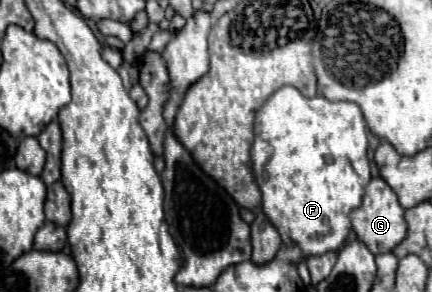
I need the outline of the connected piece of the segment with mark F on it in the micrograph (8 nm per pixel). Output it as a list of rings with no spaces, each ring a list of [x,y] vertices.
[[[285,85],[277,89],[255,115],[251,167],[263,195],[263,213],[277,227],[283,243],[299,245],[305,257],[337,251],[351,229],[349,213],[361,205],[363,189],[371,181],[365,117],[351,101],[329,101],[323,95],[305,97],[299,89]]]

